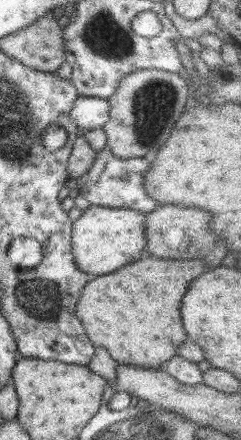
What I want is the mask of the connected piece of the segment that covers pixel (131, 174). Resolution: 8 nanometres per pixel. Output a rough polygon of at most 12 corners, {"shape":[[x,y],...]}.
{"shape":[[97,152],[75,178],[92,206],[149,213],[149,159]]}

